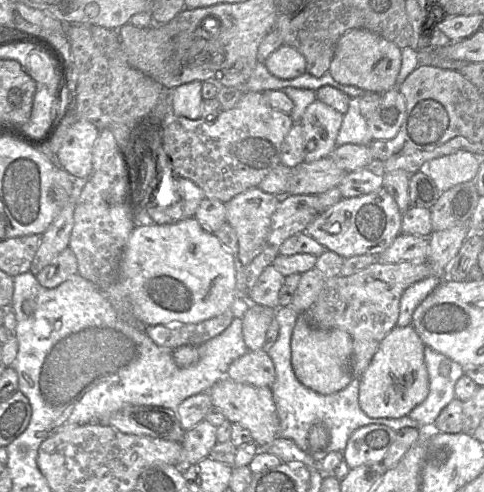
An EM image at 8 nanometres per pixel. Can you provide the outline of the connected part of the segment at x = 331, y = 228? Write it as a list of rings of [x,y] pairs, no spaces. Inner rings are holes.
[[[385,188],[352,198],[342,198],[320,212],[309,224],[306,233],[326,250],[343,258],[365,254],[379,255],[401,233],[403,213]]]

